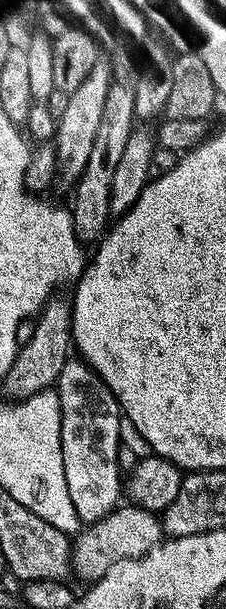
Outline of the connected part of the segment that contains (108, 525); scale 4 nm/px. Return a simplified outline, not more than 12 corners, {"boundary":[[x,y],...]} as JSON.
{"boundary":[[117,506],[72,545],[72,570],[95,581],[165,538],[157,512]]}

